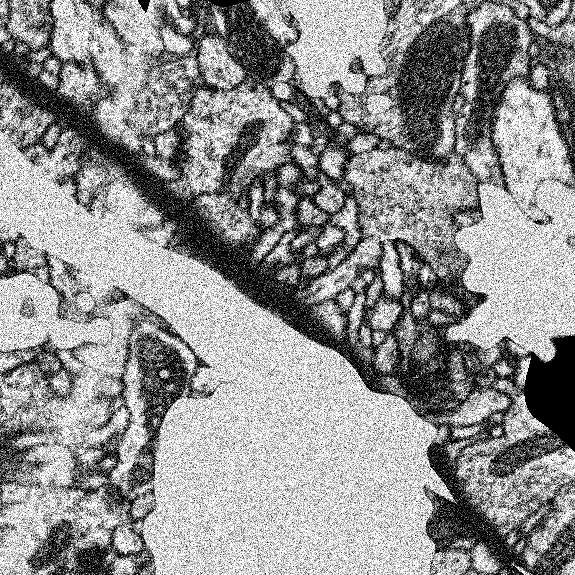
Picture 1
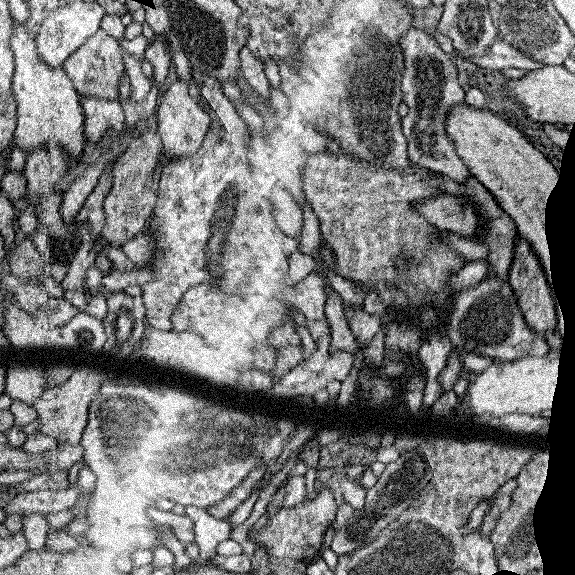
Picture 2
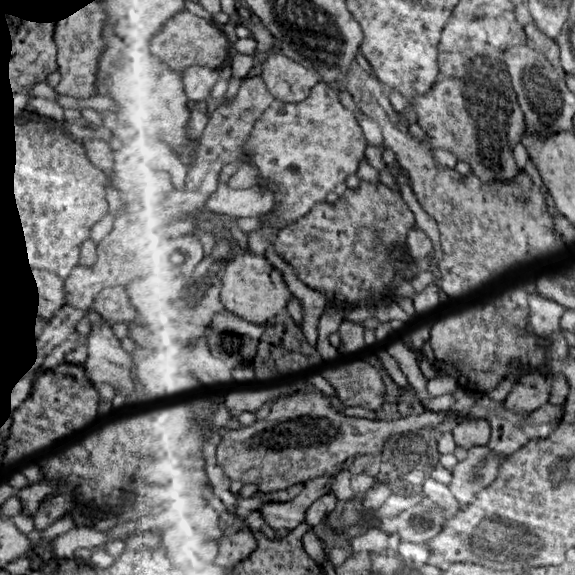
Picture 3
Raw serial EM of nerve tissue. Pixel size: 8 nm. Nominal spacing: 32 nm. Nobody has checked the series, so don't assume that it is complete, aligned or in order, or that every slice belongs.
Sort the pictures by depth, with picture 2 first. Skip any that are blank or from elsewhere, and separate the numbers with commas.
2, 1, 3

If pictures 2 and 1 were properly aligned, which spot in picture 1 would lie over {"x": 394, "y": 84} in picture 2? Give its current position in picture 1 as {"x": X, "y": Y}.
{"x": 455, "y": 73}

